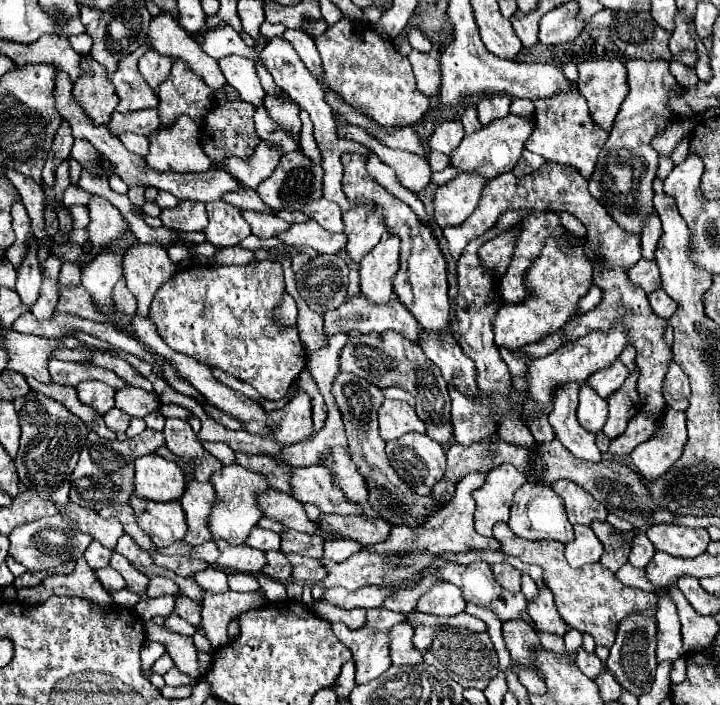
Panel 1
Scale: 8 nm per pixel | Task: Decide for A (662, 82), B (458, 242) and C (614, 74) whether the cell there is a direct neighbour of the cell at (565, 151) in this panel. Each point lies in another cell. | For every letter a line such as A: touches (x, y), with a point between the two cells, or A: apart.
A: touches (598, 155)
B: touches (571, 166)
C: touches (590, 112)

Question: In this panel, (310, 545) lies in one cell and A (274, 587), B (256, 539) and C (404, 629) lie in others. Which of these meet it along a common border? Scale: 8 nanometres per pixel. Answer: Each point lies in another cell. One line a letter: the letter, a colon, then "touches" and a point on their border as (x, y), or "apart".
A: apart
B: touches (279, 541)
C: apart

